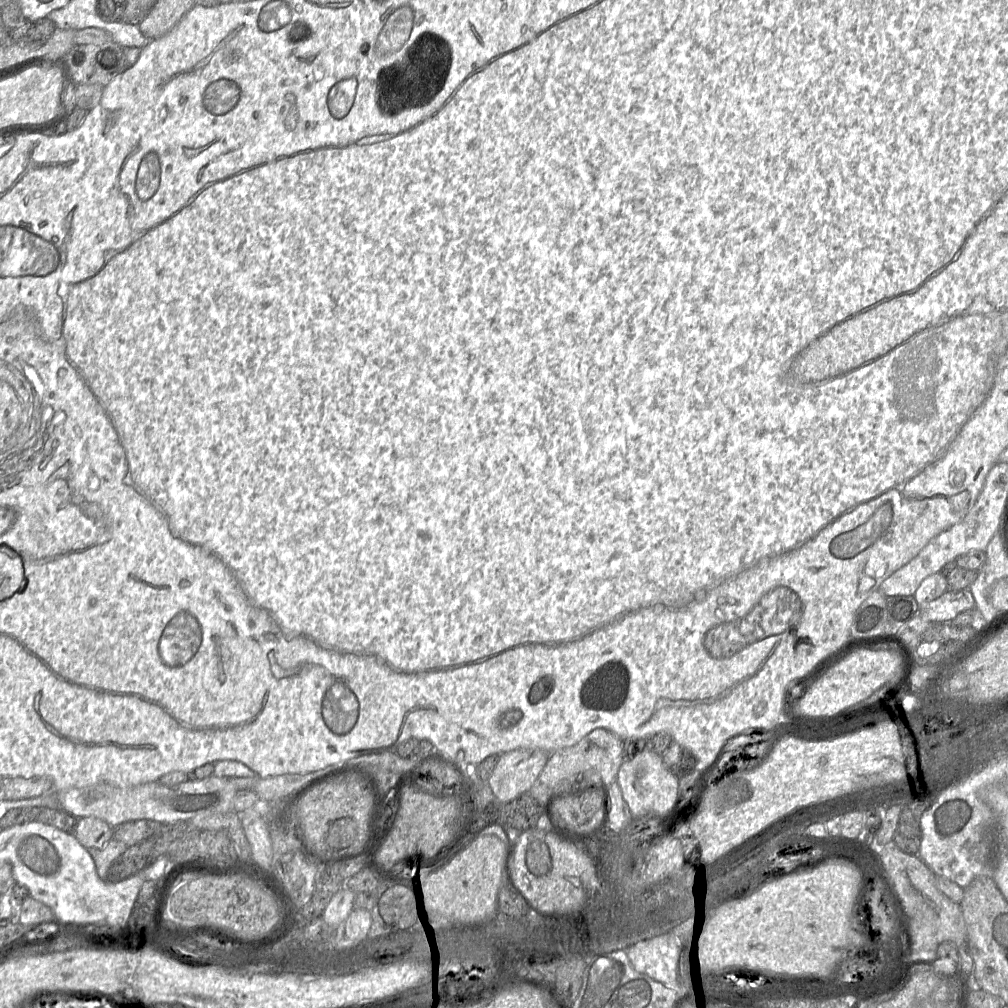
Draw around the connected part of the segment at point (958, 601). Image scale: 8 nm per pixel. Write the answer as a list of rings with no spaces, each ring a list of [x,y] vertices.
[[[970,588],[959,591],[947,590],[926,606],[919,606],[923,618],[932,623],[951,622],[963,611],[975,608]]]

